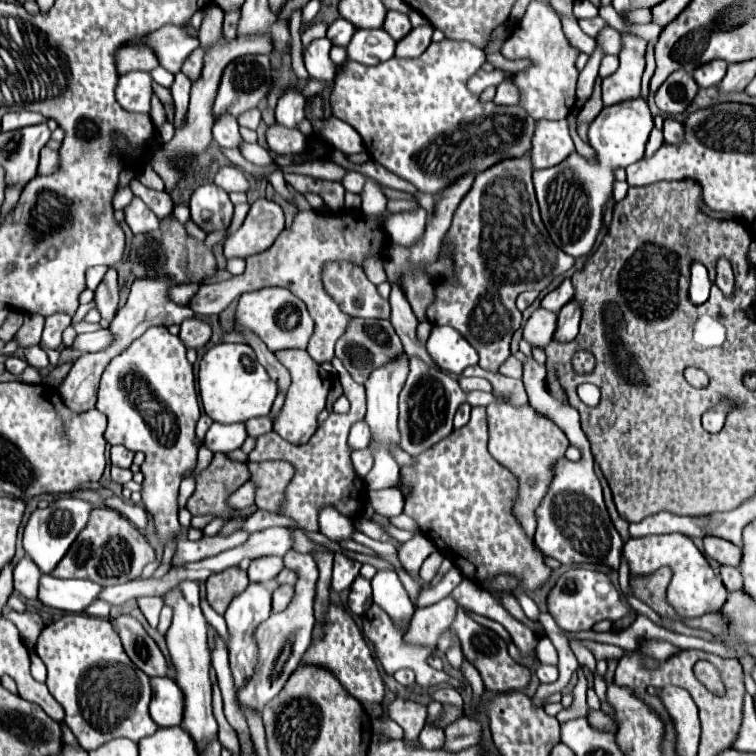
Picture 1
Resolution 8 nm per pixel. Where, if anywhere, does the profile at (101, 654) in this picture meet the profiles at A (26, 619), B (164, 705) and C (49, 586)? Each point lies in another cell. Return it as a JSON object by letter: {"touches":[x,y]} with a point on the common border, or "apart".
{"A":{"touches":[39,635]},"B":{"touches":[149,703]},"C":{"touches":[71,612]}}

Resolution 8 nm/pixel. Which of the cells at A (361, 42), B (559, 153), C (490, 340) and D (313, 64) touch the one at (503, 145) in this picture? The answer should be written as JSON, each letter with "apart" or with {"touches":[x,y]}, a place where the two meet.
{"A":{"touches":[369,65]},"B":{"touches":[531,135]},"C":{"touches":[502,160]},"D":{"touches":[330,92]}}

